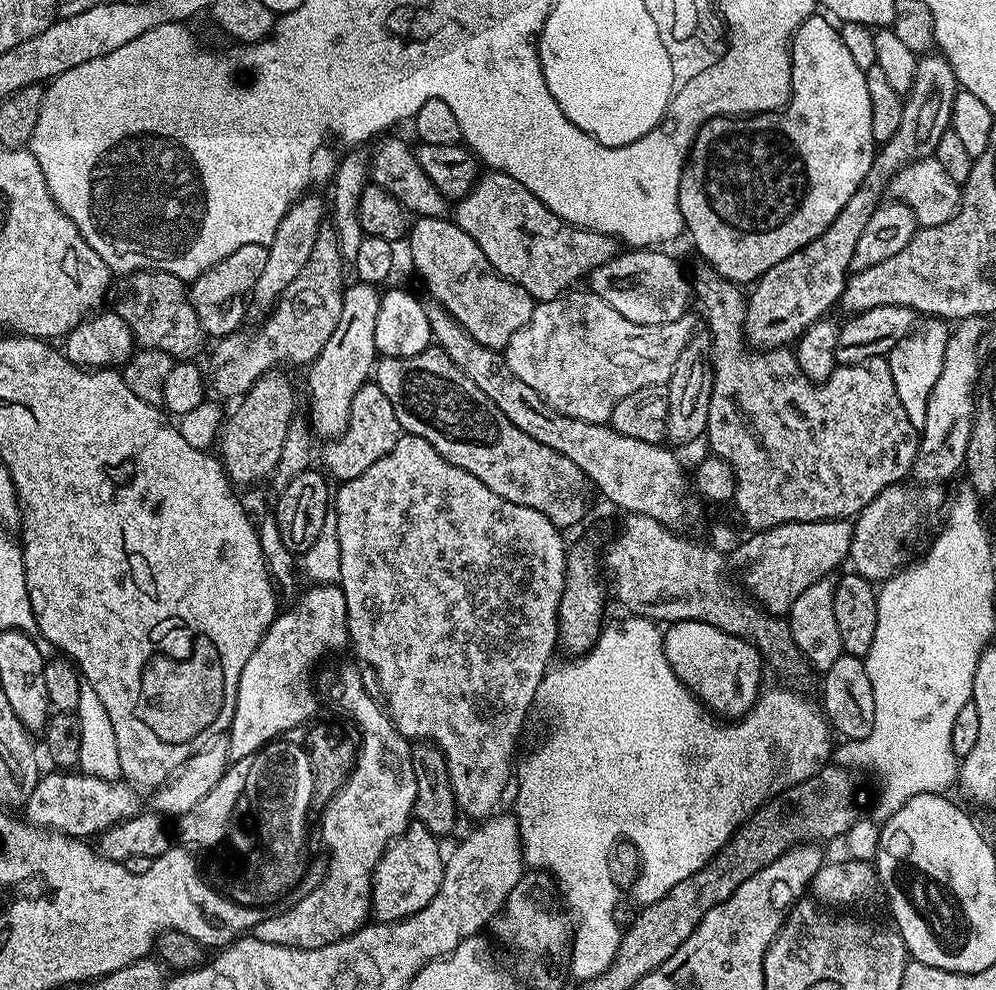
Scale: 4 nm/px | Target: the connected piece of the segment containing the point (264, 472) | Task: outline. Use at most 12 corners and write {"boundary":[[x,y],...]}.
{"boundary":[[287,371],[239,397],[218,437],[233,485],[267,481],[296,410]]}

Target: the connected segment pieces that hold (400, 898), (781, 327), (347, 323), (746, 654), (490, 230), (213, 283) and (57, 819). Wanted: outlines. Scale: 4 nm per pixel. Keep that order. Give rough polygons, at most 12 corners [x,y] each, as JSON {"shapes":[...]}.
{"shapes":[[[418,822],[372,872],[371,915],[405,920],[438,894],[441,841]],[[917,59],[902,123],[814,242],[751,285],[744,339],[791,345],[841,303],[898,170],[936,155],[956,75]],[[345,287],[334,334],[308,372],[317,437],[344,432],[378,359],[381,289]],[[708,628],[667,649],[674,674],[720,718],[762,691],[751,640]],[[485,171],[454,222],[536,302],[618,255]],[[242,246],[190,295],[205,337],[241,327],[267,247]],[[76,770],[41,775],[26,820],[92,838],[140,812],[137,789]]]}

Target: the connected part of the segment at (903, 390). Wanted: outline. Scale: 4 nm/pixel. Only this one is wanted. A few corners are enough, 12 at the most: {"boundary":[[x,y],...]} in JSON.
{"boundary":[[928,318],[888,351],[906,418],[926,422],[950,328]]}

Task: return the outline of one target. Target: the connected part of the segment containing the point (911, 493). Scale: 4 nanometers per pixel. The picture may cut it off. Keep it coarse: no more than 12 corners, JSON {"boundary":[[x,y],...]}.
{"boundary":[[892,484],[854,517],[851,567],[883,582],[927,549],[943,487]]}

